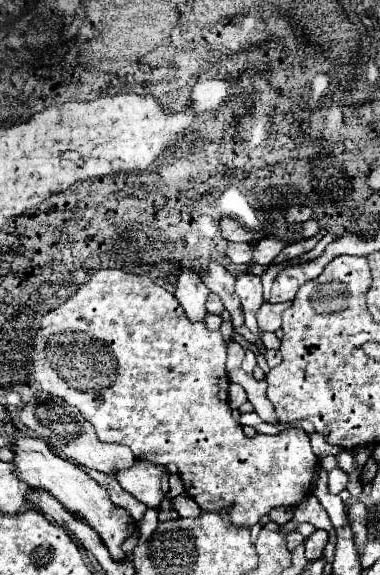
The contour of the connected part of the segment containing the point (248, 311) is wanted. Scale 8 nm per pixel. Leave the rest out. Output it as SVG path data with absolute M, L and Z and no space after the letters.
M241 273L237 277L237 285L235 285L235 291L241 299L241 305L243 305L243 313L245 313L245 325L247 329L257 337L257 349L261 353L265 353L265 347L261 343L261 337L257 333L257 321L255 321L255 313L257 309L261 307L263 303L263 289L261 289L261 279L253 273Z

